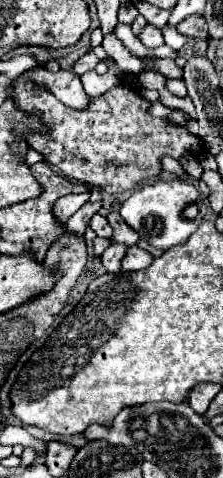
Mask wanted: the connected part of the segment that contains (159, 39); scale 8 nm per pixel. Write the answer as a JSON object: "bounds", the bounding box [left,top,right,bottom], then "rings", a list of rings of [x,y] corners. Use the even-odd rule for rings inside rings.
{"bounds":[139,24,163,48],"rings":[[[147,24],[147,26],[143,28],[143,32],[139,34],[139,40],[141,40],[147,48],[159,48],[159,46],[163,46],[163,36],[161,36],[159,28],[155,28],[155,26],[151,26],[151,24]]]}

